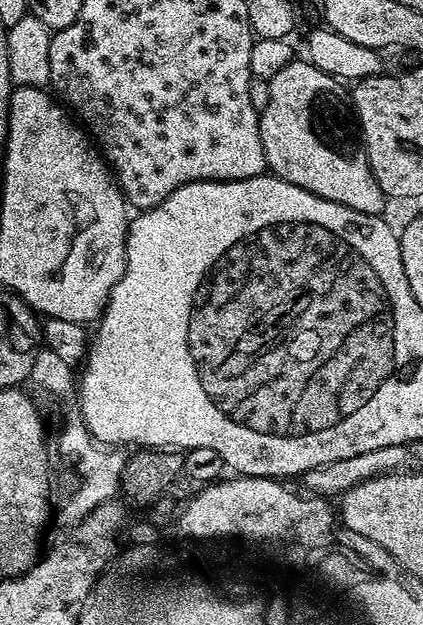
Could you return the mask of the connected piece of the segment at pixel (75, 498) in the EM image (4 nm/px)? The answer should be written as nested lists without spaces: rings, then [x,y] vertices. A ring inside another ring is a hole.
[[[41,348],[35,356],[30,379],[50,395],[62,395],[70,406],[64,413],[62,427],[58,433],[58,449],[66,457],[76,461],[78,481],[72,491],[63,499],[60,517],[68,525],[81,521],[94,508],[106,501],[113,500],[120,490],[122,470],[127,461],[127,454],[116,447],[99,447],[91,436],[83,435],[87,429],[82,419],[79,405],[78,383],[73,366],[63,362],[54,351]],[[124,452],[124,454],[122,453]]]

